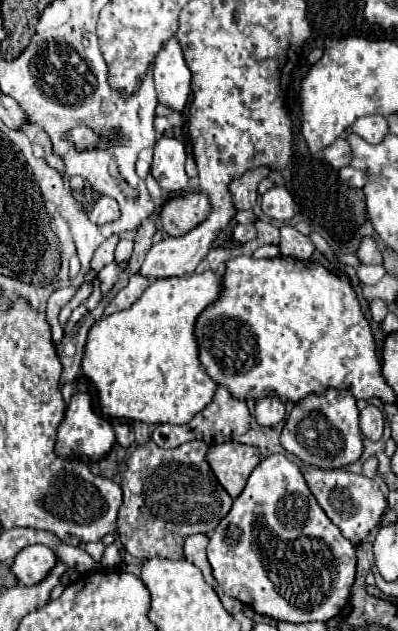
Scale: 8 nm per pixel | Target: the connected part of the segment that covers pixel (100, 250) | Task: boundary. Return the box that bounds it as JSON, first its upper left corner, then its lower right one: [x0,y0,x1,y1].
[91,235,119,271]

